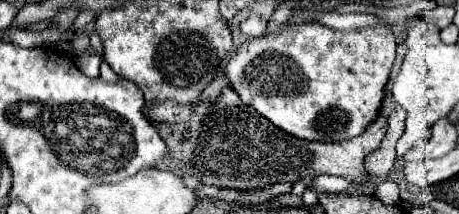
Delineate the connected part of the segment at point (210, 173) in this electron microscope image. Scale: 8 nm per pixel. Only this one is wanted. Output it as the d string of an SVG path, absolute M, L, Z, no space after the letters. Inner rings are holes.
M223 88L217 102L207 112L197 146L193 172L201 184L231 190L255 190L277 182L297 182L303 176L347 176L355 184L365 182L363 160L369 152L375 152L385 138L387 118L379 116L367 126L363 134L341 142L307 142L277 130L269 120L259 116L253 108L241 102L241 98L231 90ZM201 160L201 166L199 166Z

